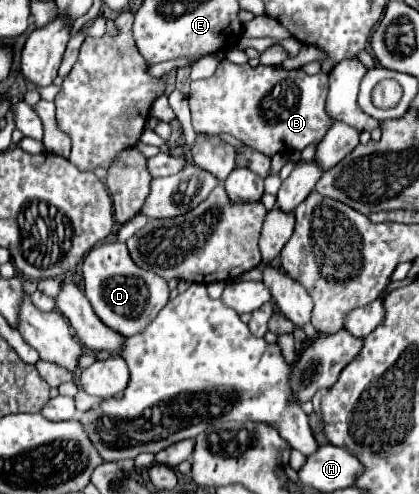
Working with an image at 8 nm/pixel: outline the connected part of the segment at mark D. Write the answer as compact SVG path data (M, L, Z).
M124 242L94 246L82 264L84 294L90 300L96 316L114 332L122 336L134 336L154 320L154 316L168 302L168 282L162 276L154 276L150 270L142 270L134 264Z

